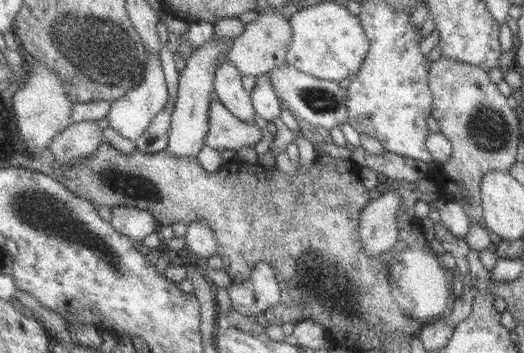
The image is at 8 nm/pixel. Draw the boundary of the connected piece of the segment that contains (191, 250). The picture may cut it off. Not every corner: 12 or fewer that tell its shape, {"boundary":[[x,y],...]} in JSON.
{"boundary":[[207,221],[188,226],[184,242],[191,259],[218,255]]}

